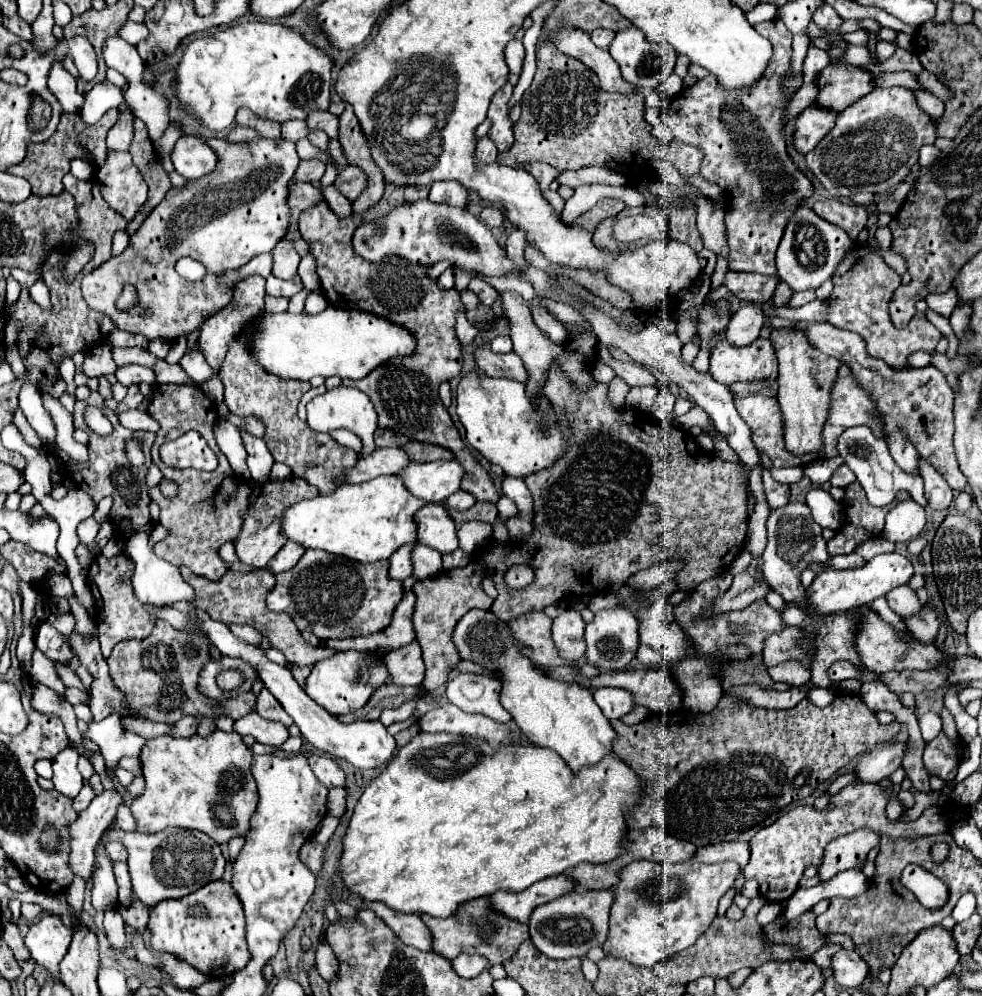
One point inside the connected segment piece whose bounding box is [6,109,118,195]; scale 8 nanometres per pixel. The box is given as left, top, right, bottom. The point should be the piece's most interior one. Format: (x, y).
(45, 164)

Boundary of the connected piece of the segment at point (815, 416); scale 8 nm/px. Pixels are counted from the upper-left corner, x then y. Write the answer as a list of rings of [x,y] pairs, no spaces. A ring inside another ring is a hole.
[[[774,333],[770,337],[778,355],[778,401],[784,413],[784,441],[790,453],[808,453],[822,449],[822,425],[828,413],[830,401],[830,385],[838,375],[838,367],[842,365],[838,359],[818,353],[818,349],[810,349],[798,333]]]

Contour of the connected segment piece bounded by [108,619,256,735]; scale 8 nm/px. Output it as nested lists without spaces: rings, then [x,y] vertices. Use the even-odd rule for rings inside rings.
[[[160,619],[146,639],[120,641],[108,657],[108,667],[114,685],[124,693],[124,701],[128,703],[132,717],[146,717],[154,723],[170,725],[192,715],[198,717],[198,735],[210,735],[216,729],[216,717],[224,715],[240,719],[250,713],[256,703],[256,695],[252,691],[220,701],[202,695],[198,689],[198,675],[210,657],[210,643],[204,637],[178,633],[172,625],[166,625],[166,621]],[[186,641],[194,641],[194,645],[198,645],[198,659],[186,661],[186,657],[182,657],[182,645],[186,645]]]

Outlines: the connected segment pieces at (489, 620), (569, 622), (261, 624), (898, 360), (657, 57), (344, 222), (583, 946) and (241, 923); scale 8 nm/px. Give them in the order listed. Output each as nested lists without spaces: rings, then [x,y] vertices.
[[[470,609],[456,625],[454,643],[460,651],[460,659],[490,665],[490,669],[502,669],[502,673],[506,673],[506,681],[502,681],[502,705],[510,709],[516,725],[534,745],[556,751],[572,773],[578,773],[584,765],[596,765],[602,757],[612,753],[616,731],[610,721],[602,717],[598,705],[594,705],[592,691],[542,677],[538,667],[524,657],[524,653],[520,653],[518,645],[514,645],[508,625],[502,623],[492,611]]]
[[[576,609],[562,611],[552,623],[552,641],[558,649],[558,655],[566,661],[576,663],[586,653],[584,643],[584,621]]]
[[[182,569],[182,577],[190,585],[194,585],[194,589],[196,589],[196,605],[200,609],[204,609],[210,615],[210,619],[222,621],[222,623],[250,625],[250,627],[258,629],[260,633],[264,633],[264,637],[268,637],[272,641],[272,645],[278,651],[282,651],[286,655],[286,659],[294,667],[312,667],[312,665],[336,655],[336,651],[326,647],[326,645],[320,645],[320,647],[308,645],[302,639],[296,623],[292,621],[292,617],[288,613],[276,613],[276,611],[270,611],[266,607],[266,593],[274,587],[274,575],[268,569],[250,571],[250,573],[228,571],[220,581],[208,581],[204,577],[198,577],[198,575],[190,573],[190,569]]]
[[[854,247],[850,255],[844,257],[844,261],[838,265],[832,276],[834,288],[828,305],[826,321],[838,329],[854,331],[866,341],[866,353],[870,357],[882,359],[892,369],[908,369],[908,357],[914,351],[926,351],[934,353],[934,347],[938,345],[942,333],[926,319],[924,313],[916,313],[908,327],[896,329],[888,315],[888,301],[892,293],[900,287],[902,277],[890,269],[884,259],[878,253],[872,253],[870,249]]]
[[[630,25],[630,27],[624,29],[624,31],[618,31],[608,51],[610,51],[610,55],[614,57],[614,61],[620,65],[622,77],[624,77],[628,83],[636,85],[638,89],[656,89],[656,87],[660,85],[660,81],[666,79],[666,77],[672,73],[672,69],[674,69],[674,65],[676,65],[676,57],[678,57],[676,51],[672,51],[672,55],[670,55],[670,49],[660,47],[660,45],[656,45],[656,43],[650,43],[650,41],[642,35],[642,31],[640,31],[638,27],[634,27],[634,25]]]
[[[386,185],[384,197],[368,209],[366,213],[352,213],[346,219],[334,217],[326,203],[320,203],[300,215],[300,233],[312,245],[312,255],[316,259],[316,273],[324,291],[326,301],[332,305],[332,295],[336,297],[336,305],[362,309],[368,313],[376,313],[394,325],[404,327],[416,339],[416,349],[408,357],[394,357],[378,369],[370,371],[364,379],[352,381],[342,379],[342,385],[356,387],[370,397],[374,409],[378,413],[378,423],[382,429],[390,429],[398,435],[404,435],[410,441],[432,443],[454,453],[454,459],[464,467],[462,489],[474,493],[478,501],[498,501],[496,487],[490,475],[480,467],[468,447],[462,443],[458,429],[454,427],[446,407],[440,401],[438,387],[442,381],[460,375],[462,369],[462,351],[454,335],[454,315],[456,311],[464,311],[460,303],[460,295],[456,289],[442,289],[436,279],[428,277],[430,267],[414,265],[406,259],[386,257],[380,263],[366,261],[364,257],[354,253],[352,235],[358,225],[364,221],[376,221],[396,209],[398,205],[408,205],[408,201],[420,201],[428,197],[428,187],[392,187]]]
[[[572,891],[532,911],[528,919],[530,939],[538,951],[550,959],[582,957],[588,949],[600,947],[608,937],[608,915],[612,907],[612,891]]]
[[[220,879],[204,885],[202,889],[180,899],[166,899],[152,907],[148,929],[152,933],[150,945],[156,951],[172,953],[174,957],[186,961],[210,979],[222,979],[240,971],[250,961],[250,951],[246,949],[246,921],[242,917],[242,907],[234,889],[228,881]]]

